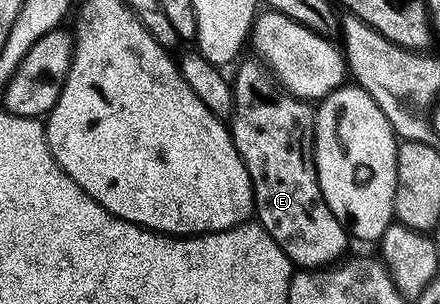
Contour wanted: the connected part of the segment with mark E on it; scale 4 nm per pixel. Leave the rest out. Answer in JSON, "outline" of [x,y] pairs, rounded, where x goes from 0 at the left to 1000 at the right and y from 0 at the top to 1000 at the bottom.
{"outline":[[[550,194],[536,214],[539,253],[527,253],[525,263],[530,362],[516,418],[530,447],[534,493],[543,520],[552,520],[552,546],[561,546],[561,572],[570,586],[582,734],[593,737],[598,757],[616,770],[616,783],[625,783],[634,822],[643,822],[643,836],[652,836],[657,859],[677,885],[718,888],[764,872],[786,839],[782,829],[793,816],[798,780],[770,730],[770,717],[752,704],[752,678],[743,678],[734,625],[725,625],[725,586],[711,516],[714,345],[650,303],[620,260],[591,194],[573,194]]]}

